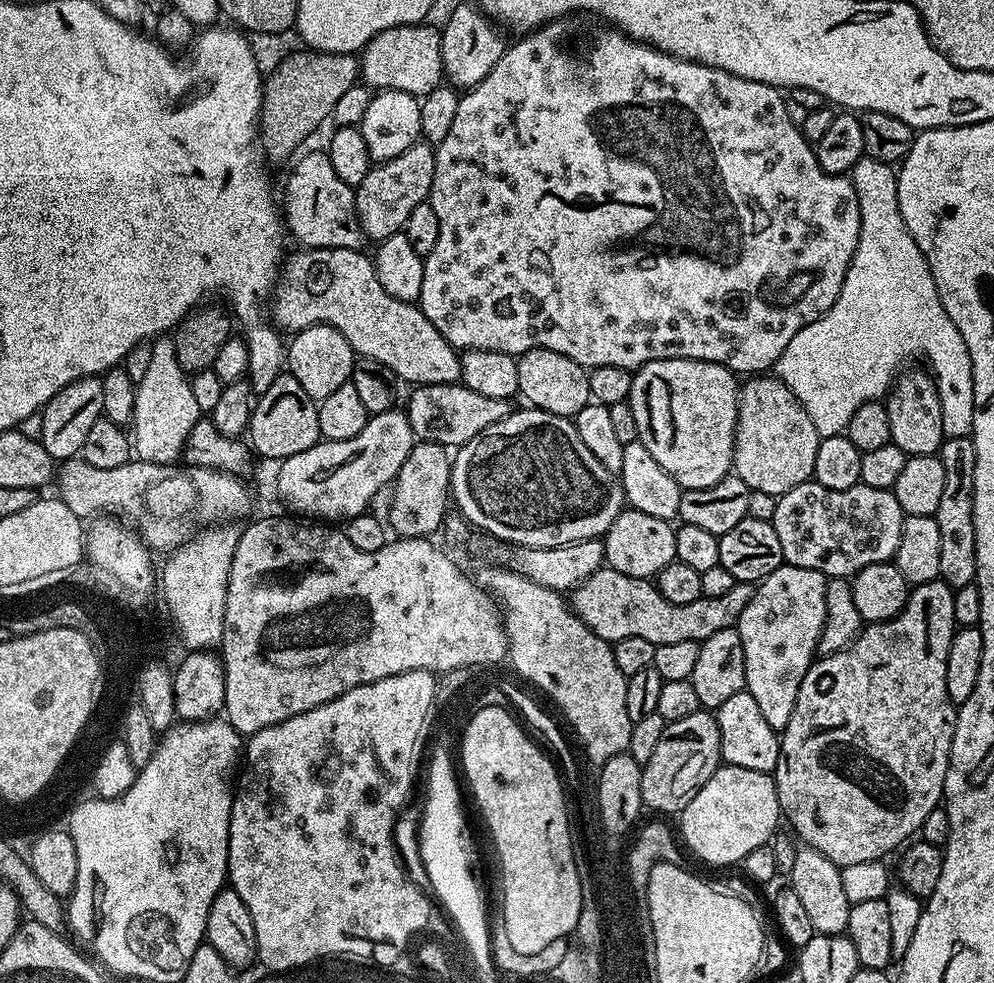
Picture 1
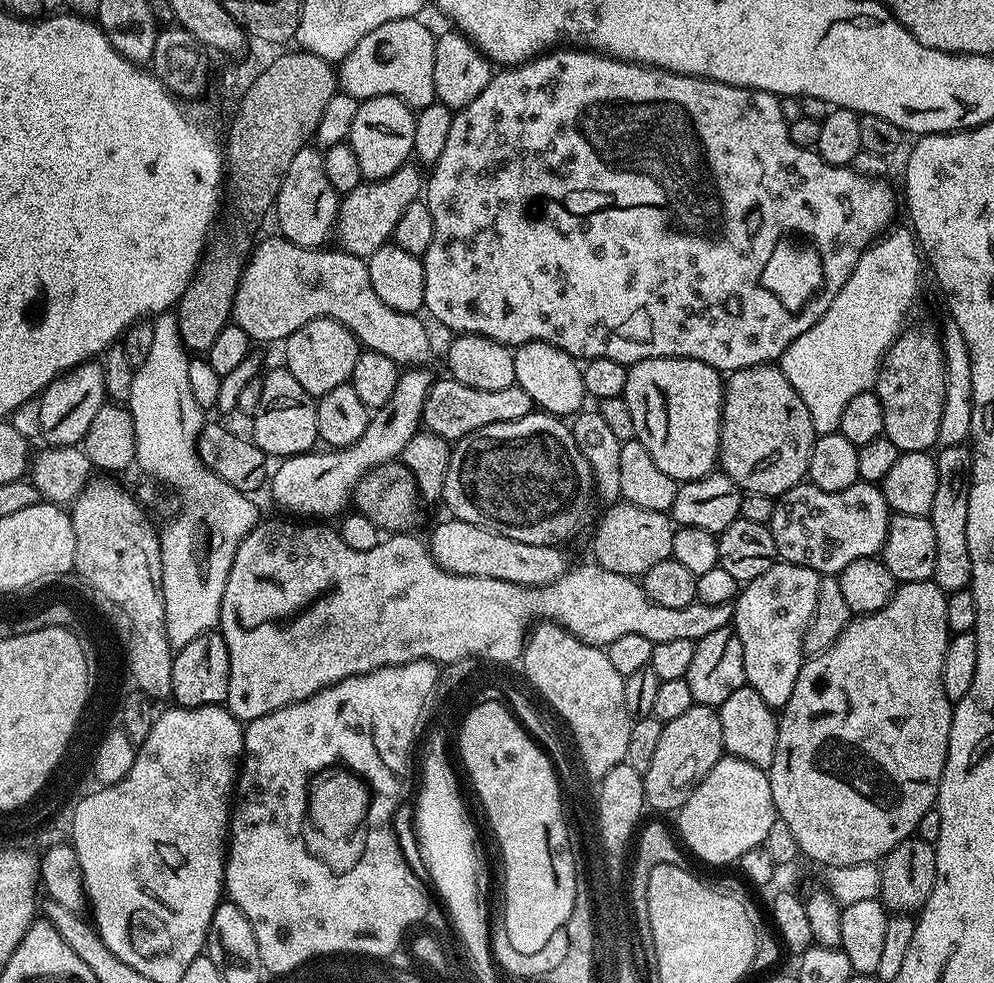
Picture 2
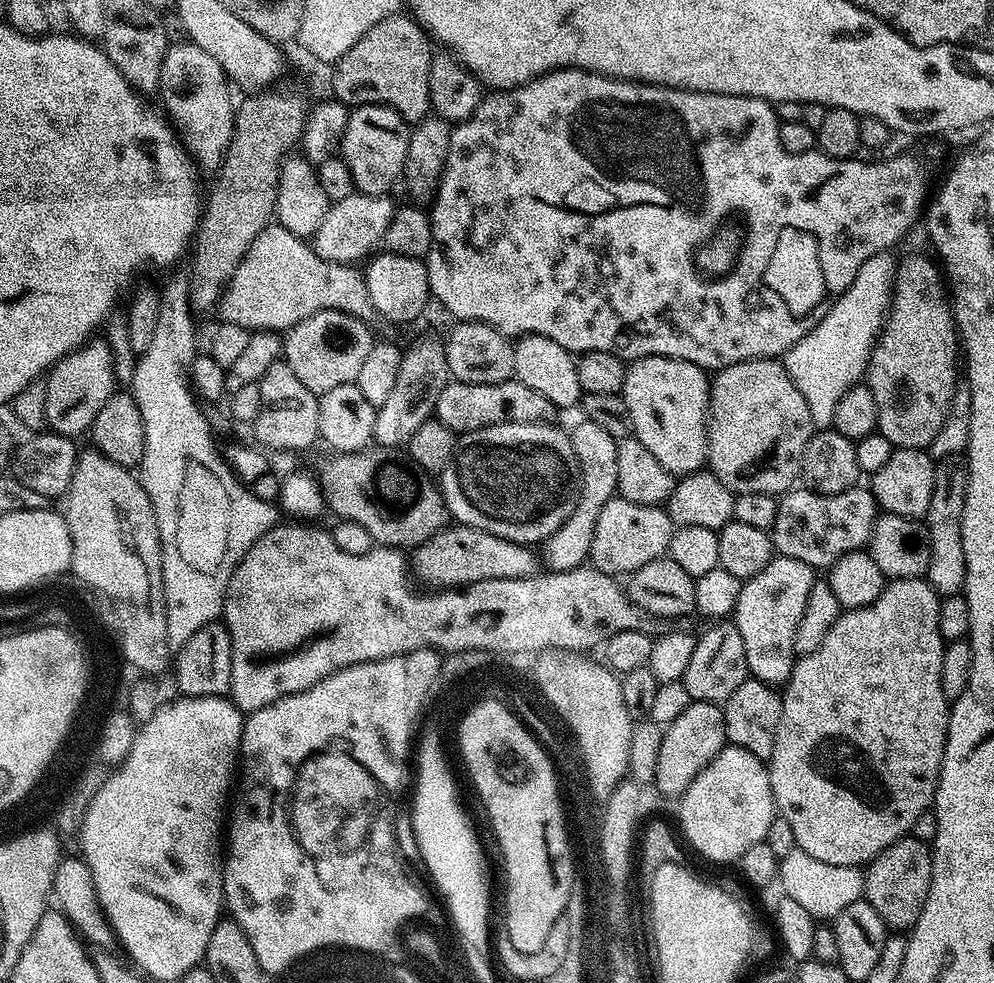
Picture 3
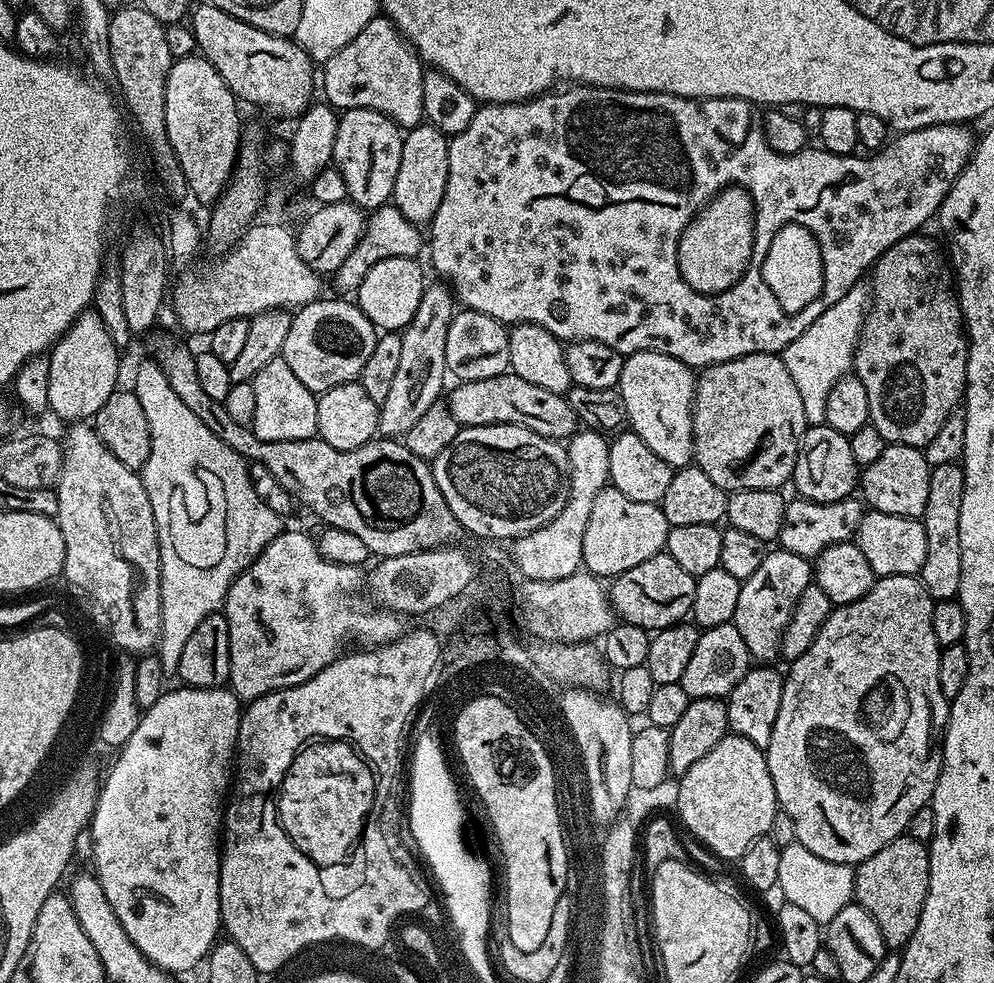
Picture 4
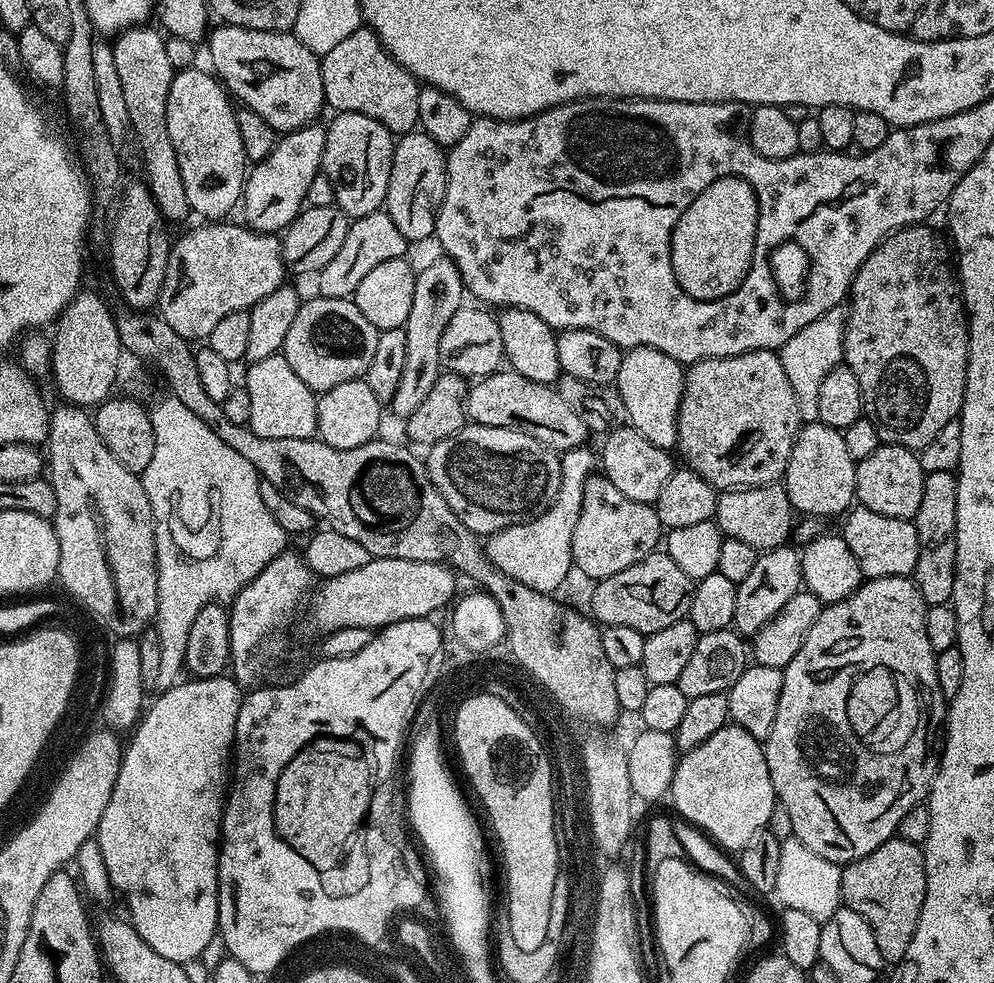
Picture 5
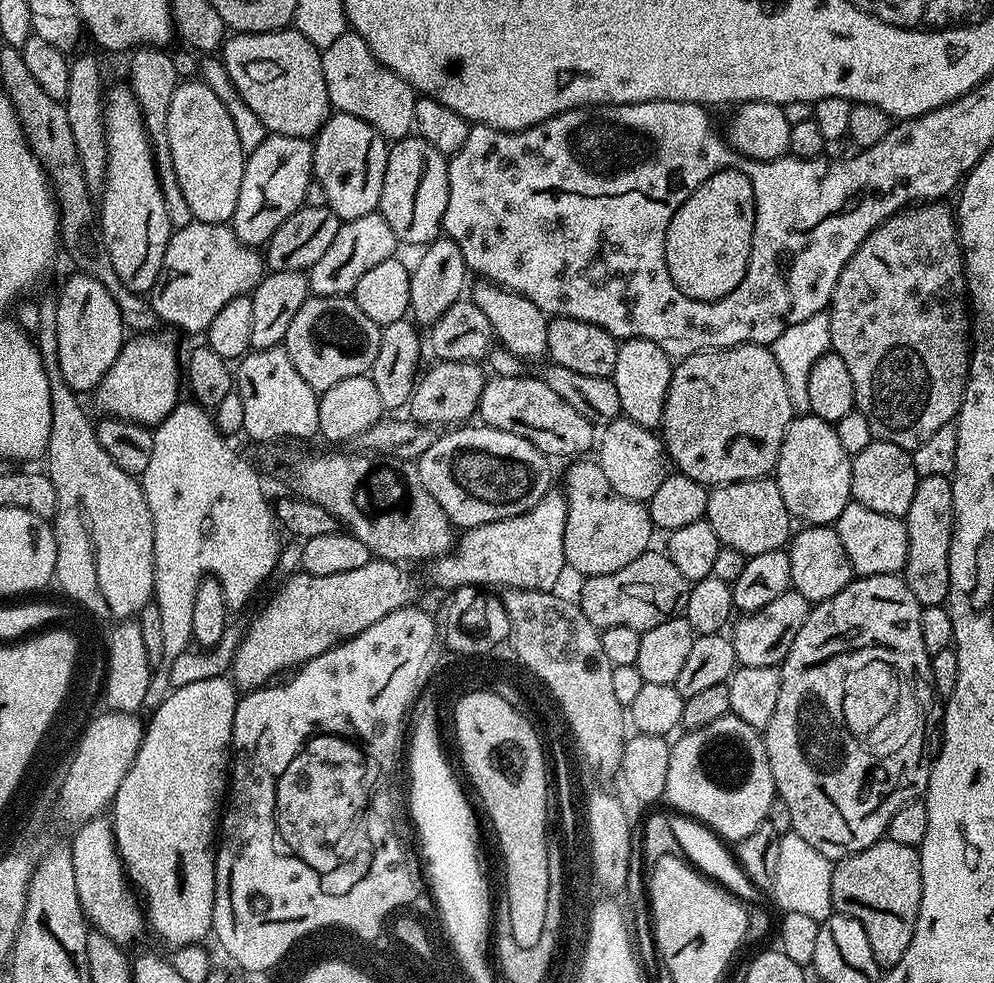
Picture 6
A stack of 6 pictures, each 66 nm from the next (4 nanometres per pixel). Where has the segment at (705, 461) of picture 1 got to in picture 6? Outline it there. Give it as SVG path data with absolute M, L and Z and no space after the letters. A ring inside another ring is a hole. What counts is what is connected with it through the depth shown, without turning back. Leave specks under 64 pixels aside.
M646 338L623 341L618 347L618 362L610 379L618 386L620 411L625 417L643 428L655 429L663 421L666 394L670 390L670 378L674 367L673 357L667 356L654 342Z

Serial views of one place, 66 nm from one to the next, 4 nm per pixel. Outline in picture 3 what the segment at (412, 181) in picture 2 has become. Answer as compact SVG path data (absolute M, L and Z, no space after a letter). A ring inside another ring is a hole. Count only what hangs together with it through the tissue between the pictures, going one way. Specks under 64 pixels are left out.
M355 191L346 198L331 201L324 208L324 217L318 222L316 232L310 237L312 249L321 258L330 262L355 265L360 262L356 260L362 259L361 261L363 261L373 251L371 248L375 244L379 245L381 243L385 230L388 229L392 221L392 215L397 210L397 205L392 204L392 198L388 194L383 196L364 196Z

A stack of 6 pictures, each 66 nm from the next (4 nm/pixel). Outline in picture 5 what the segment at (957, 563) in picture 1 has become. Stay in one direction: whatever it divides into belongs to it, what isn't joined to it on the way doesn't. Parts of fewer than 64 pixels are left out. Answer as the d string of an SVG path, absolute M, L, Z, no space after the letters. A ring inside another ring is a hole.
M930 472L922 486L922 502L915 518L918 530L918 562L914 583L925 604L946 604L952 599L956 577L956 519L958 518L958 486L950 472Z

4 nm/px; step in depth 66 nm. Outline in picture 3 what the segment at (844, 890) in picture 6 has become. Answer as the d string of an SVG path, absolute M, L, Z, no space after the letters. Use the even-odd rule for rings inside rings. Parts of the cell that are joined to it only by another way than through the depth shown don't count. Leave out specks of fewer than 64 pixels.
M909 834L882 850L867 865L863 899L878 910L889 929L910 930L922 914L922 906L930 894L931 881L932 849Z

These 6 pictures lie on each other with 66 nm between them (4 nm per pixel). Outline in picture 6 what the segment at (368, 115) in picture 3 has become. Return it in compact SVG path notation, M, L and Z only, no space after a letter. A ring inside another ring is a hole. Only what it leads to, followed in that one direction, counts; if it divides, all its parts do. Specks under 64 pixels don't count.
M333 111L328 121L316 133L312 145L312 175L320 183L322 190L326 190L328 207L341 222L362 218L379 209L389 147L389 141L385 140L382 134L378 134L378 130L370 126L370 122L362 122L362 118L354 118L354 114L345 112Z

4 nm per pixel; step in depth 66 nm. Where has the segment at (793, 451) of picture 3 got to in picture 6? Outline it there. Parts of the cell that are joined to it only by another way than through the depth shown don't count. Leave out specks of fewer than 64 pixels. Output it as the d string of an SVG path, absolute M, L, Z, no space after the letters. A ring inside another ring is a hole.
M740 344L736 348L719 348L713 352L699 352L683 357L673 367L670 378L670 390L666 394L666 406L664 407L664 418L662 421L662 439L664 447L668 450L668 459L673 465L678 467L679 475L694 478L694 482L705 486L719 486L721 484L733 484L743 480L758 480L775 473L778 454L780 453L780 443L784 441L786 430L790 422L794 419L794 413L790 406L790 394L786 390L786 382L782 379L782 369L778 362L774 362L774 354L771 347L763 344Z

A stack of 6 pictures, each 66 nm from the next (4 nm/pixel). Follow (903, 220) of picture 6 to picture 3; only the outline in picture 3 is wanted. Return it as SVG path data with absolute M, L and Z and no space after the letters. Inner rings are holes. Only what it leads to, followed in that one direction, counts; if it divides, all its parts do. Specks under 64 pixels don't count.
M908 256L902 259L896 265L896 279L892 281L892 303L886 313L884 327L876 338L876 344L872 348L872 353L868 359L868 370L866 373L866 383L870 394L874 394L874 406L878 408L878 418L876 427L886 438L890 438L893 448L923 448L927 449L932 443L934 434L942 430L946 414L952 405L952 396L957 390L958 381L956 381L956 352L958 356L958 329L956 319L952 316L952 306L949 293L946 291L945 281L942 279L942 272L935 263L931 264L924 256Z

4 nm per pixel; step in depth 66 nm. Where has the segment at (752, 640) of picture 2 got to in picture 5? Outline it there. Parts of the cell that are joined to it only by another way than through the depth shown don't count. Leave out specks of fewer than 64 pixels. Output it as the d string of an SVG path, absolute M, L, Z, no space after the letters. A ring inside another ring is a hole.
M792 546L783 548L770 548L761 551L757 555L750 575L742 578L742 582L736 585L738 598L734 605L734 618L732 619L735 631L741 637L751 638L755 636L766 622L770 622L794 598L796 592L801 591L802 581L800 578L800 552L792 549Z

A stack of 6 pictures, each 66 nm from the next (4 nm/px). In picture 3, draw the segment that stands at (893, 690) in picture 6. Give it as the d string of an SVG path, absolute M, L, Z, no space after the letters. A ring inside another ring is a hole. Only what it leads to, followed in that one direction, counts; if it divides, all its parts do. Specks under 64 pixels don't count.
M906 578L905 580L889 579L884 585L882 594L878 594L878 598L870 606L862 606L861 608L849 608L841 611L840 617L834 622L834 626L830 626L830 634L826 634L826 638L822 638L822 646L818 646L818 650L814 650L814 654L809 656L801 656L792 665L792 676L788 679L788 683L782 688L782 718L780 725L776 731L776 741L774 742L774 750L772 751L772 759L767 761L766 767L768 777L770 778L770 786L772 787L772 803L775 811L779 815L786 818L786 822L790 822L790 826L794 830L794 838L796 839L796 847L800 848L806 854L810 854L810 858L818 858L818 862L830 862L834 866L857 866L867 865L882 850L886 850L896 840L900 840L904 836L911 833L914 822L918 818L918 814L929 811L933 807L936 798L936 784L940 780L940 766L944 762L944 743L948 737L948 713L950 711L950 702L944 696L942 690L942 658L944 657L944 649L946 641L942 638L942 634L938 630L938 610L940 609L941 597L937 596L932 589L931 584L924 578Z

